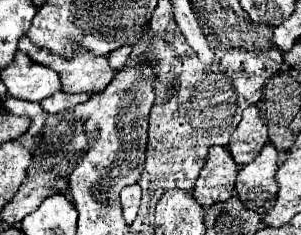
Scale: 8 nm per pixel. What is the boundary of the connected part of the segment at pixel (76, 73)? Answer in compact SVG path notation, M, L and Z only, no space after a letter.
M27 36L19 38L19 50L25 52L33 62L53 68L59 74L61 88L65 92L101 92L115 76L115 70L109 66L107 54L95 56L89 50L85 50L85 60L63 58L47 50L41 50Z

